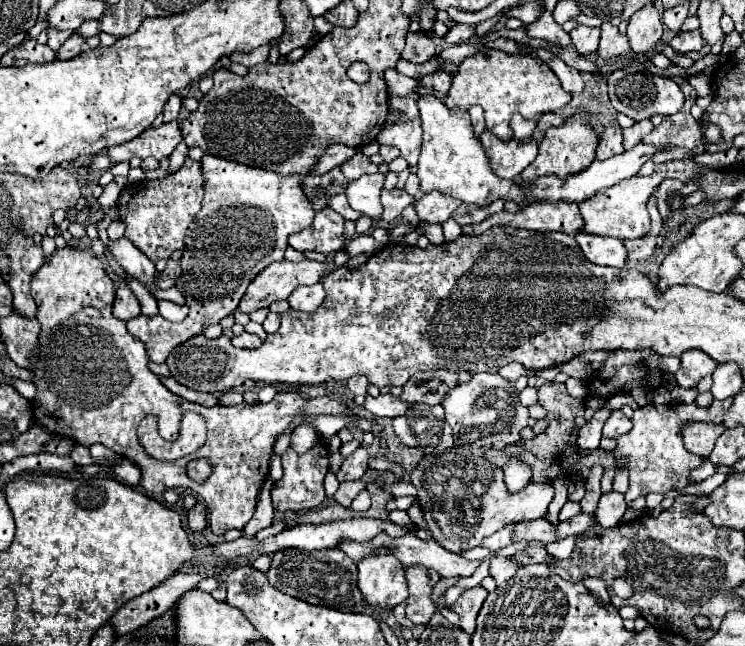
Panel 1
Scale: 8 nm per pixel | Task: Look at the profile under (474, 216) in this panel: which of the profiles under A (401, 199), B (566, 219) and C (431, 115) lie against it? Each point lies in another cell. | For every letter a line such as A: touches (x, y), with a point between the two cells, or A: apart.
A: apart
B: touches (476, 223)
C: touches (475, 204)

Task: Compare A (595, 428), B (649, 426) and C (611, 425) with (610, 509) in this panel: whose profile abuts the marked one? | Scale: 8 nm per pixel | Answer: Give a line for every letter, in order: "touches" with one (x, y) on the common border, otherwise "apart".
A: apart
B: touches (625, 500)
C: apart

